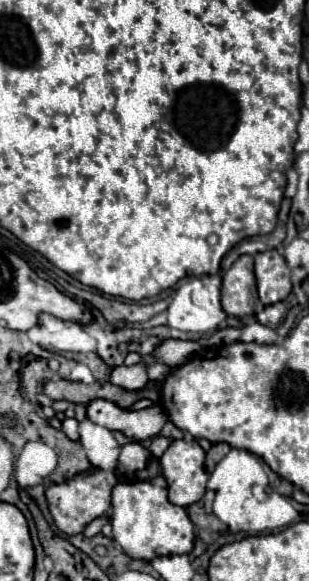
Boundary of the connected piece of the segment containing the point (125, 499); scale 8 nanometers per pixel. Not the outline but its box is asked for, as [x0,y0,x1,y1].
[113,476,195,560]

